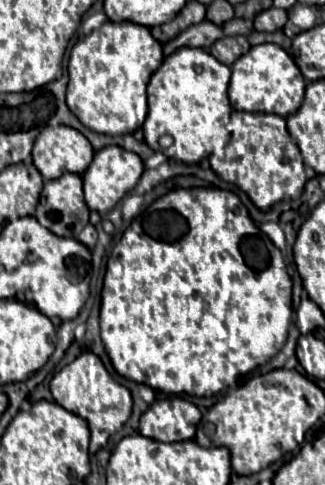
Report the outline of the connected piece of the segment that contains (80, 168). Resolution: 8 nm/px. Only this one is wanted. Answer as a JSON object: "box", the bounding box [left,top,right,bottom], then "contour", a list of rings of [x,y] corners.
{"box":[32,127,94,179],"contour":[[[44,127],[34,143],[32,157],[44,179],[58,179],[64,173],[84,173],[92,163],[94,149],[72,127]]]}

